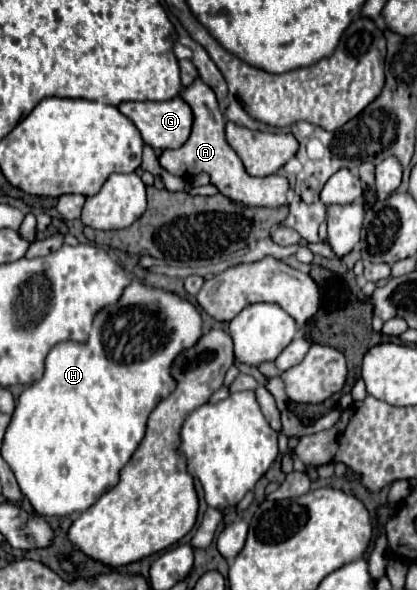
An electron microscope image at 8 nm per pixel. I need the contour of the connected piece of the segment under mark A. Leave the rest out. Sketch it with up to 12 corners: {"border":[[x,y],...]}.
{"border":[[195,79],[179,95],[193,129],[161,153],[177,177],[207,173],[247,207],[285,205],[287,179],[247,175],[225,141],[215,93]]}

